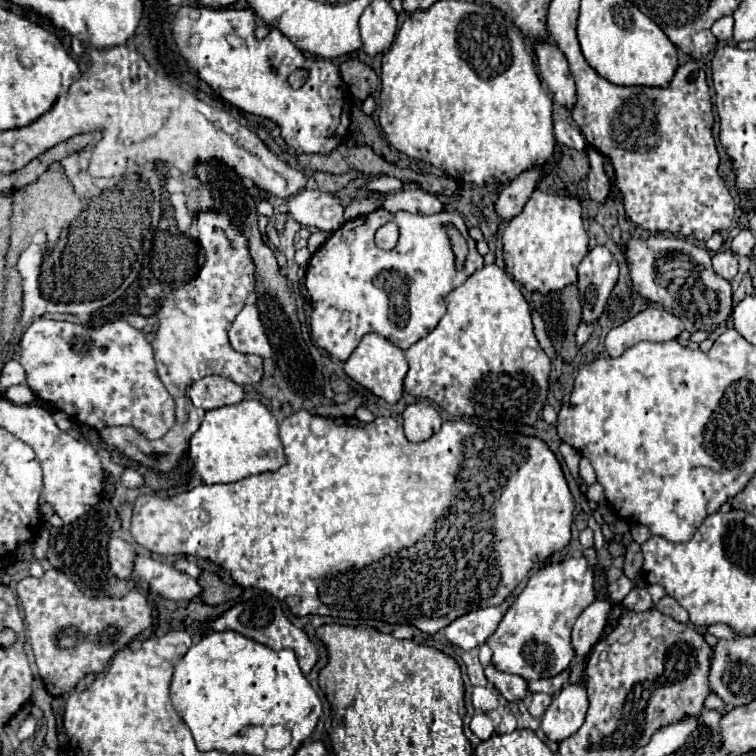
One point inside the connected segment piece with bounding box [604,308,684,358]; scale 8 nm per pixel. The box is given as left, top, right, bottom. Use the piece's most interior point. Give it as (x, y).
(653, 324)

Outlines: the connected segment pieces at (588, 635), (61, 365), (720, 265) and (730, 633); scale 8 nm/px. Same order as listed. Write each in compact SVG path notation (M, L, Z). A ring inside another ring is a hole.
M594 600L576 620L572 630L572 646L576 650L578 658L586 658L592 650L592 646L598 642L598 638L604 632L608 614L610 614L610 602L608 600Z
M40 318L36 320L20 340L20 364L26 370L26 380L32 392L76 418L90 428L106 426L134 426L146 440L162 438L174 426L174 400L166 392L158 378L154 352L142 330L136 330L126 320L114 320L102 328L86 328L72 322L56 322Z
M730 250L716 252L712 258L712 264L714 264L714 270L726 280L732 280L738 274L738 260Z
M714 624L714 626L710 626L708 628L708 632L710 634L714 634L716 638L726 638L726 640L730 640L730 638L736 638L738 634L730 628L730 626L726 626L726 624Z

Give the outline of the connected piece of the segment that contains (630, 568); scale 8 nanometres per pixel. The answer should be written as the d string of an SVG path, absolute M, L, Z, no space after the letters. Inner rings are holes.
M632 542L627 546L624 555L623 573L628 578L636 578L642 572L643 555L641 553L641 547L636 542Z

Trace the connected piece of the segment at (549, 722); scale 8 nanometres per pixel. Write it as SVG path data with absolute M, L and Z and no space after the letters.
M566 684L542 716L542 730L552 742L572 736L582 724L588 710L588 692L582 684Z

